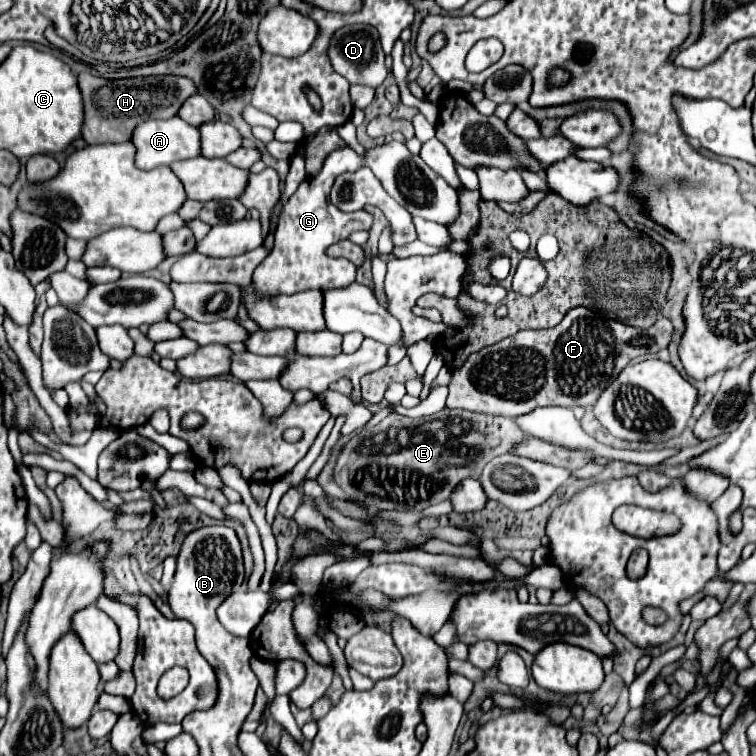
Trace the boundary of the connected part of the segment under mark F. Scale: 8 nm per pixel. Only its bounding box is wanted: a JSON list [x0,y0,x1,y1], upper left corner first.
[449,308,673,416]

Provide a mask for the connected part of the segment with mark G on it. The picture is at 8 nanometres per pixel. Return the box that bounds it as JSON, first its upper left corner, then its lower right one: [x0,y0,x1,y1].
[253,148,373,296]

